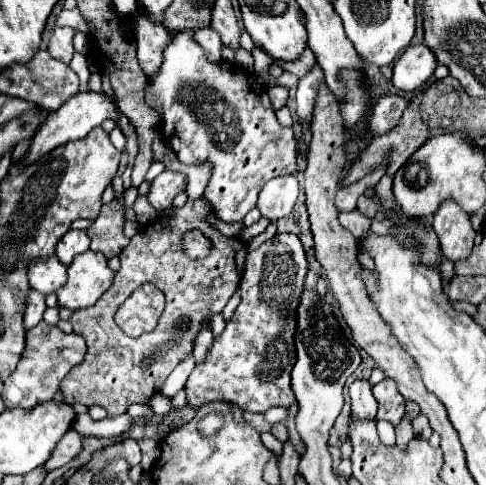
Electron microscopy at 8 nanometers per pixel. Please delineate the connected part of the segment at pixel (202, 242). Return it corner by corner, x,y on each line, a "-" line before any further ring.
188,231
184,235
184,251
192,257
206,257
210,253
210,241
200,231

